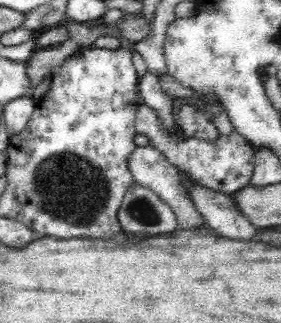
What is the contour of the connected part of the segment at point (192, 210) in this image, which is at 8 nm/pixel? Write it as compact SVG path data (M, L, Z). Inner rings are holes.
M137 146L128 158L127 168L135 182L152 189L164 203L169 205L175 214L177 229L209 231L208 223L202 219L202 215L192 203L191 196L186 191L179 172L175 166L171 165L171 162L165 159L165 156L161 156L159 151L153 150L151 146Z

